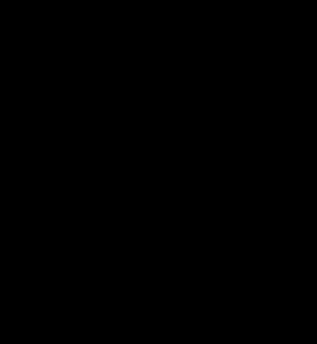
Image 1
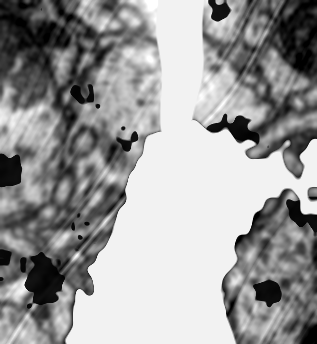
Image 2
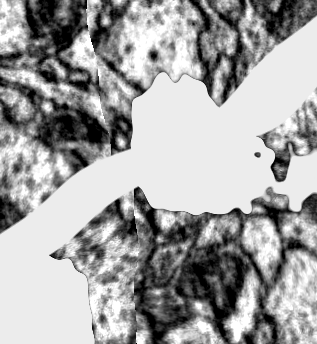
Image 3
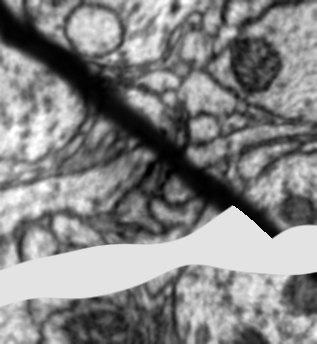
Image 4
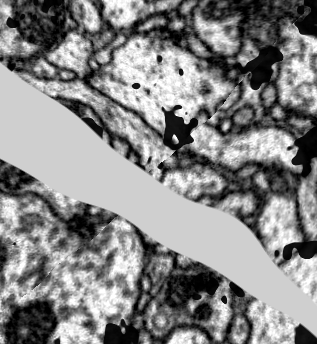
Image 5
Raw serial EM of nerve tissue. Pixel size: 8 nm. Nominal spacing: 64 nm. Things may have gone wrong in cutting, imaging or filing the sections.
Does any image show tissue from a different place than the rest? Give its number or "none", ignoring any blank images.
none

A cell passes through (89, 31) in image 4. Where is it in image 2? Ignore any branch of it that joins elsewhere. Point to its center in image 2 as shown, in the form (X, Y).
(143, 101)

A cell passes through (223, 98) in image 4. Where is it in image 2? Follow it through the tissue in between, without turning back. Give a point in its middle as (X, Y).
(284, 79)

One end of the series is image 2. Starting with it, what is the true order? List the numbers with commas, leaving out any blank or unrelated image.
2, 5, 3, 4

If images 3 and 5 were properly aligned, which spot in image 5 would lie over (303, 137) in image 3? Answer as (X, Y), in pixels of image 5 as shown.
(313, 81)

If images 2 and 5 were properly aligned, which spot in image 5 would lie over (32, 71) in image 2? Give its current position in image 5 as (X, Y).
(270, 33)

